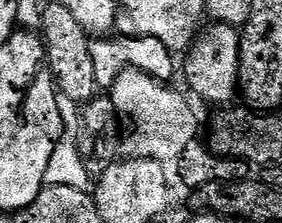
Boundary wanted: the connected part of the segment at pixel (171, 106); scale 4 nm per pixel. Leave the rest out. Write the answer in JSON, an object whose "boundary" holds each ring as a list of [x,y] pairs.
{"boundary":[[[123,70],[114,80],[110,88],[110,97],[117,115],[122,119],[122,134],[124,130],[124,142],[122,150],[129,158],[152,158],[155,162],[165,164],[175,163],[181,156],[186,144],[197,141],[196,114],[192,106],[176,90],[171,90],[171,85],[152,78],[142,70]]]}

